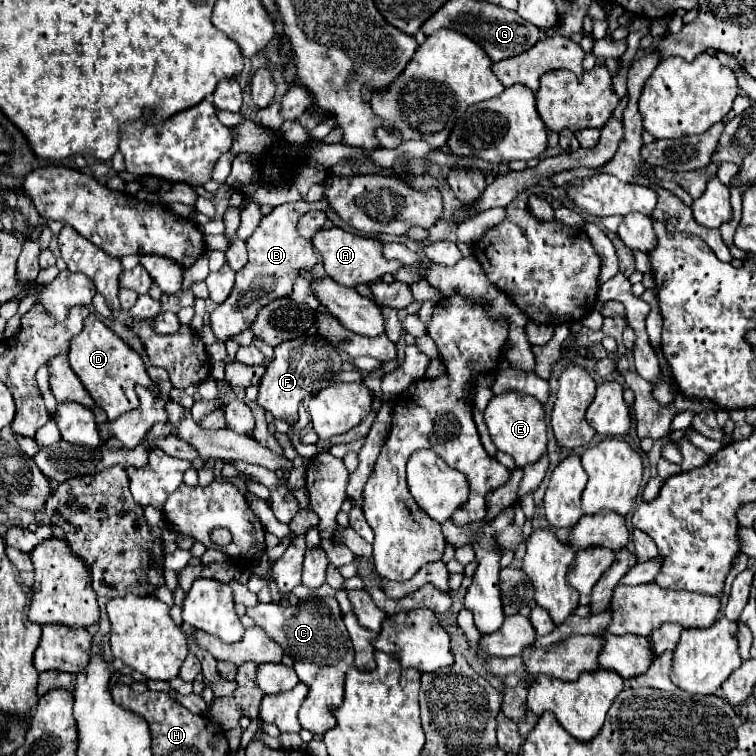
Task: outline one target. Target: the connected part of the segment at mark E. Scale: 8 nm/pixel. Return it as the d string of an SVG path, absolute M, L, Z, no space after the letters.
M502 393L490 399L484 419L490 431L490 437L494 445L502 451L508 453L518 467L524 467L528 463L538 461L538 457L546 451L546 417L544 417L544 407L540 401L536 401L530 395L524 393Z

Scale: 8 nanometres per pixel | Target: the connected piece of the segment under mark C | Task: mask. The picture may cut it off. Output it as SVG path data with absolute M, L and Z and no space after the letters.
M334 597L304 599L298 605L282 603L258 603L246 611L258 627L266 631L272 641L280 641L282 649L294 655L294 669L302 683L308 685L308 697L300 709L300 725L314 735L324 735L336 725L332 709L338 709L344 699L344 675L354 665L354 649L346 629L338 629L342 623L342 611Z

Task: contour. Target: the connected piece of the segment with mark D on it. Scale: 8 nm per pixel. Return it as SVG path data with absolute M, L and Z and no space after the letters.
M90 313L84 321L84 331L74 337L70 343L70 365L74 373L80 377L82 385L88 389L90 397L100 405L108 421L116 421L120 415L132 411L136 407L136 385L144 385L152 389L154 381L148 377L144 361L136 351L132 351L116 333L112 333L94 313Z

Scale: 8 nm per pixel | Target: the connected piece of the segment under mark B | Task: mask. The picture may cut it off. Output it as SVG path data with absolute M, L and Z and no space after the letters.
M286 203L274 207L272 213L262 217L260 225L246 241L248 265L236 273L236 285L230 297L210 313L210 329L218 341L228 341L246 331L262 307L278 297L286 297L292 291L292 279L316 265L312 243L300 237L296 229L296 221L302 213L306 213L306 203Z

